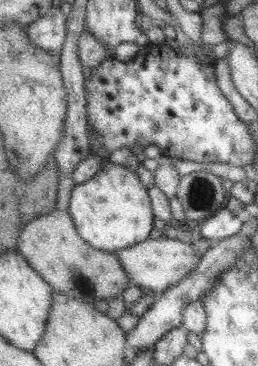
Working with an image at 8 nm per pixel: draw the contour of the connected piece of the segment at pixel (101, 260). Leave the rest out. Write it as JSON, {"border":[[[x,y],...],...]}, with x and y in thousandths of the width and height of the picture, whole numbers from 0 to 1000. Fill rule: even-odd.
{"border":[[[209,571],[143,587],[105,601],[70,634],[62,686],[217,801],[360,828],[465,806],[508,779],[442,691],[372,683],[310,653],[260,574]]]}

